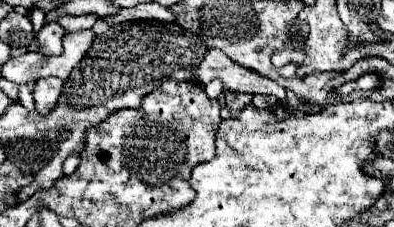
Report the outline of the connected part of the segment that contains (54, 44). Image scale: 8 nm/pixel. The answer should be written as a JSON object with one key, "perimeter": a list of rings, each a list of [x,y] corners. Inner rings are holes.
{"perimeter":[[[46,23],[36,33],[38,53],[42,53],[42,55],[60,55],[62,53],[62,37],[64,37],[64,29],[58,23]]]}

